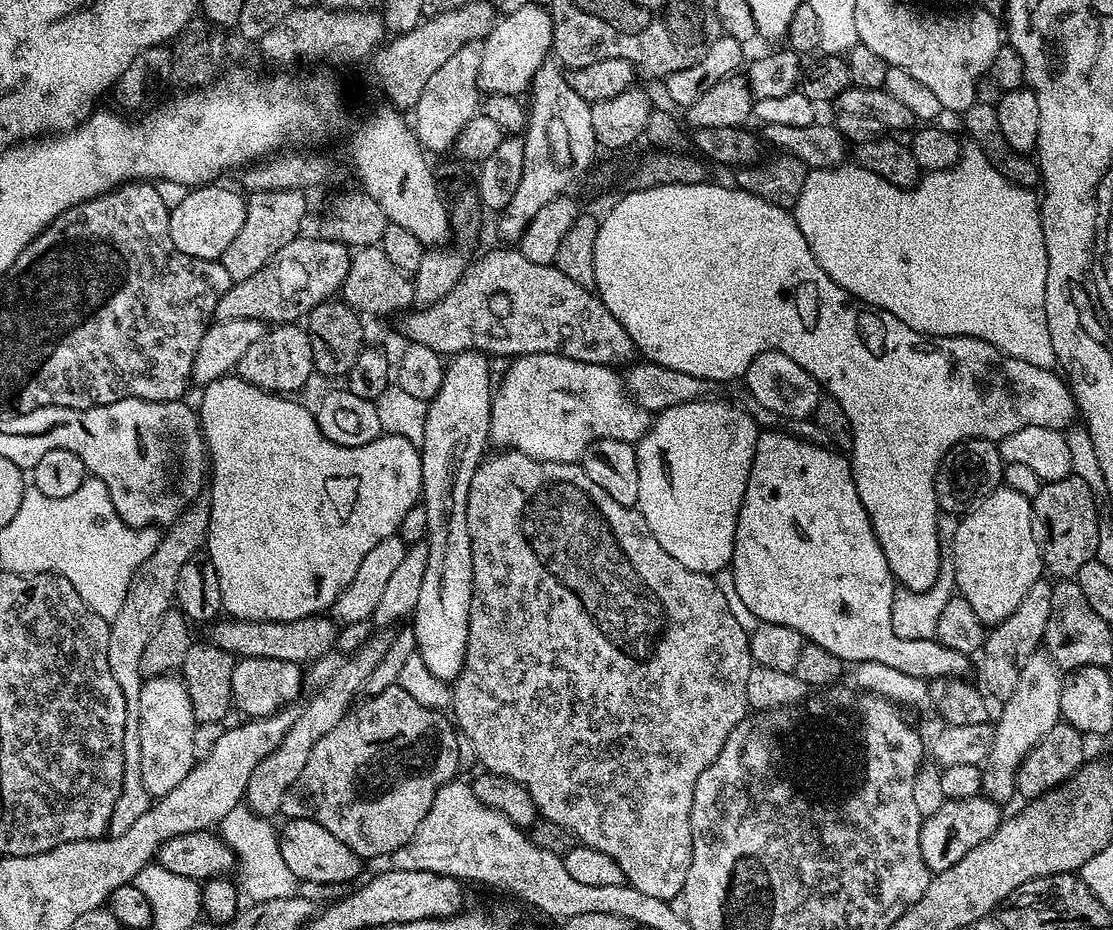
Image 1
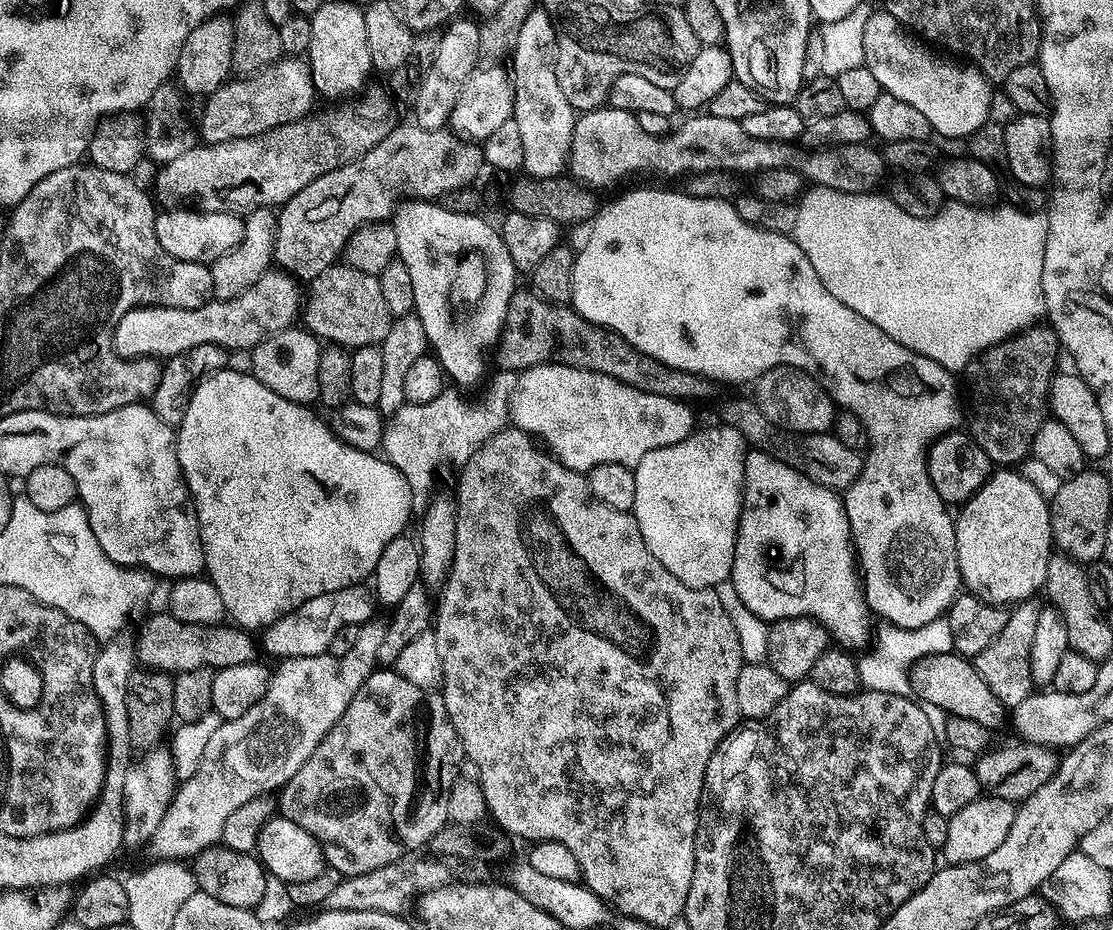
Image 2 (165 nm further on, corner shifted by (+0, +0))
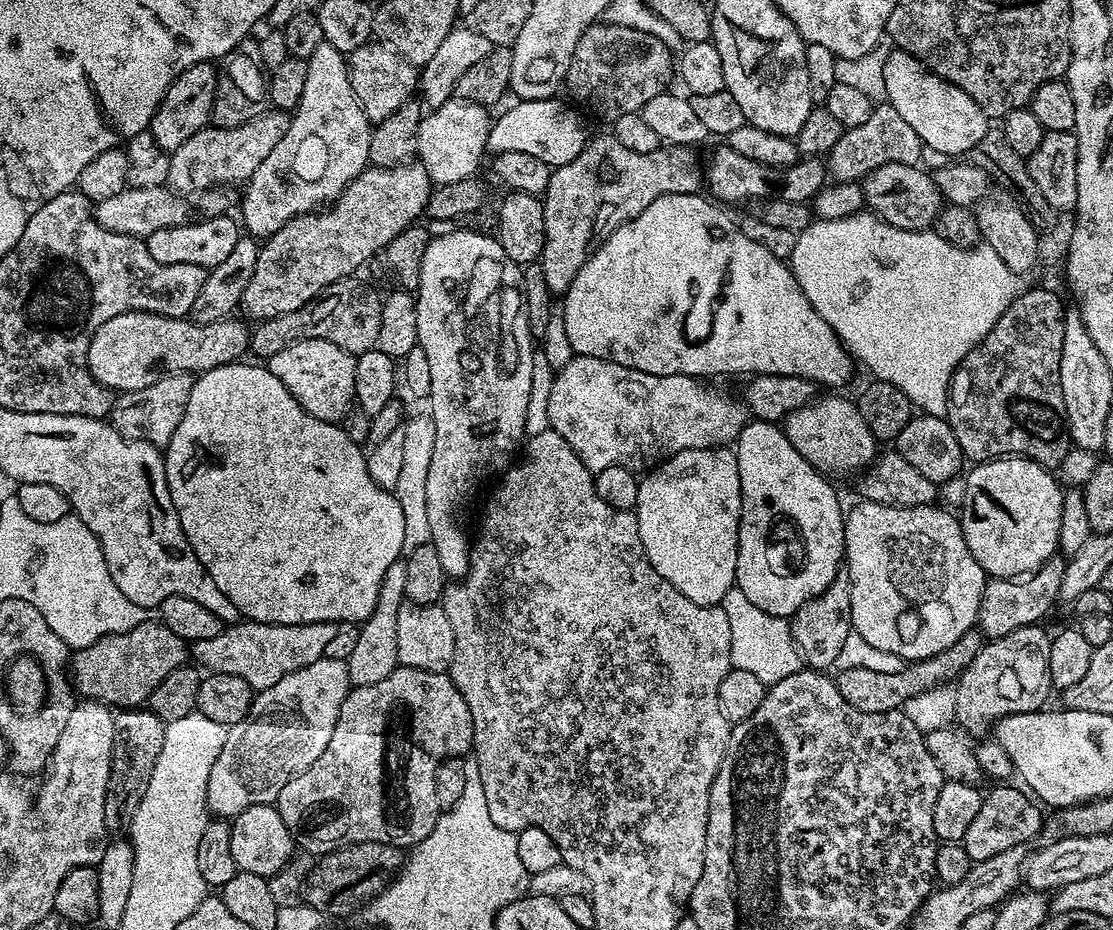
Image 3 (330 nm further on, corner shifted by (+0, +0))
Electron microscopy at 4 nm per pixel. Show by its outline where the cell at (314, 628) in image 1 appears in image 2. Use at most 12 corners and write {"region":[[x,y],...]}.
{"region":[[161,614],[134,639],[145,669],[253,663],[247,631]]}

